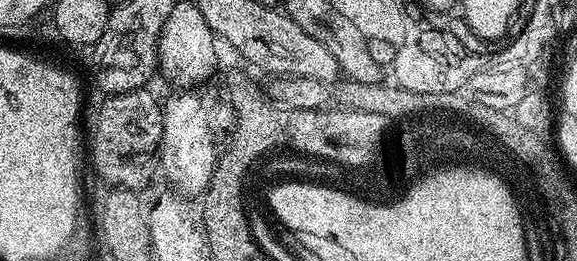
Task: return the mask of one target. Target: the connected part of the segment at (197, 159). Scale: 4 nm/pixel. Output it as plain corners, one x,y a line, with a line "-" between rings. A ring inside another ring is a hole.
189,88
182,89
181,94
173,94
164,99
163,136
159,151
160,169
175,180
183,180
208,190
213,169
217,166
218,147
213,147
213,126
209,123
209,110
205,102

